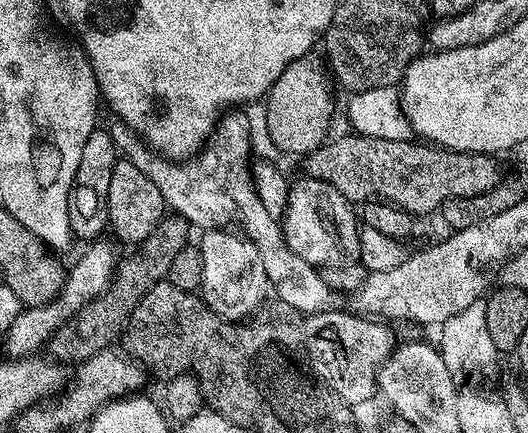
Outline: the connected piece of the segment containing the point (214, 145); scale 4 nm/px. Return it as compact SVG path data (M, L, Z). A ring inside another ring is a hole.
M242 108L227 109L214 125L214 130L206 145L193 158L185 160L171 160L156 156L155 151L151 150L138 135L132 133L123 122L111 121L112 124L109 123L108 129L110 139L114 141L119 155L125 161L136 164L136 168L140 168L140 172L149 176L152 184L156 184L156 188L160 188L160 196L164 196L167 207L177 217L183 218L191 227L218 228L223 224L233 224L249 238L252 244L256 244L256 248L260 252L260 260L264 260L264 272L269 289L280 300L284 300L284 304L292 304L292 308L296 308L303 316L335 309L336 295L334 291L328 288L328 284L324 284L321 273L315 267L300 260L300 256L296 256L288 249L282 238L279 219L268 216L264 204L260 204L260 198L256 196L252 181L252 157L250 158L250 122L246 119L244 111L245 109Z

